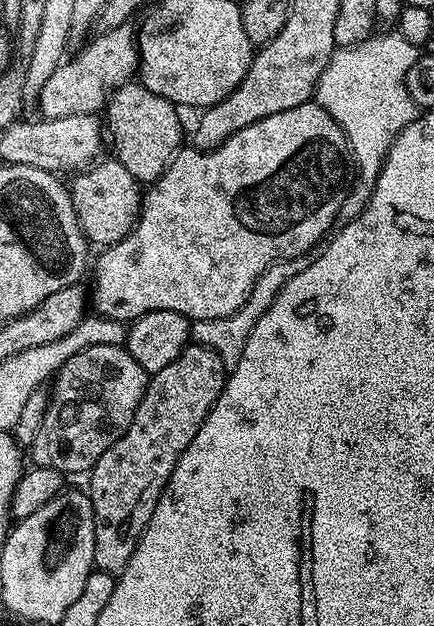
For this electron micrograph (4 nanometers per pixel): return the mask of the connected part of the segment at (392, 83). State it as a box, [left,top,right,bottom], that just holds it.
[314,32,418,226]

